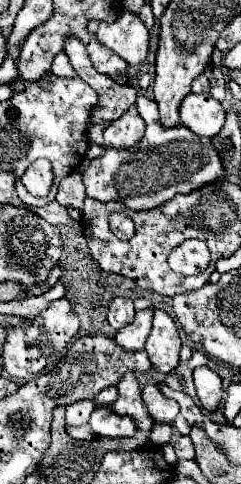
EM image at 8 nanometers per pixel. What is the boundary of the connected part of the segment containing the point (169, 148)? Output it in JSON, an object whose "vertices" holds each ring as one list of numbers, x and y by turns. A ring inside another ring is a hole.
{"vertices":[[140,94,136,108,146,122,144,138,132,150,106,150,100,158,90,160,86,168,84,186,86,194,100,202,124,202,128,210,152,210,168,202,176,194,186,194,204,182,224,178,220,156,208,138,196,136,186,126,172,130,160,126,156,102]]}

